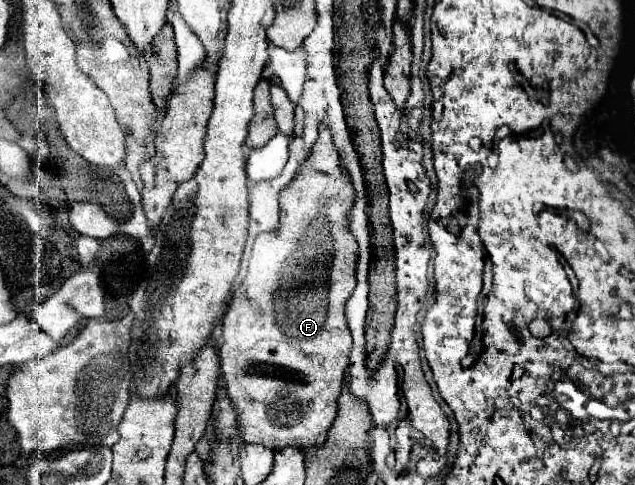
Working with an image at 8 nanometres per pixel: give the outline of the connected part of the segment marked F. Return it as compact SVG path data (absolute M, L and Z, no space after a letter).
M321 123L311 155L301 163L295 179L279 193L279 227L255 237L247 277L233 293L221 321L221 371L227 395L239 413L241 439L245 443L257 443L271 451L285 447L307 449L335 421L337 399L343 389L351 351L345 303L357 285L357 241L349 231L349 209L353 201L355 189L351 177L341 167L341 155L333 145L329 125Z

